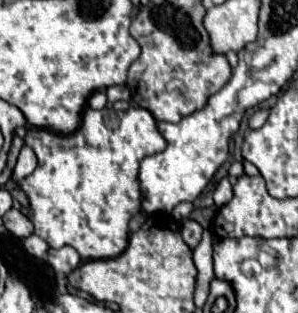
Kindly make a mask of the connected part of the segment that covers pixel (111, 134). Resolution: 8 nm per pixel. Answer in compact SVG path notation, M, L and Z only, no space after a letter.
M87 107L83 111L81 129L77 129L75 133L59 135L47 129L31 127L23 141L35 151L39 159L37 169L19 183L33 209L31 221L35 227L35 235L45 239L53 249L71 245L79 251L83 261L117 257L119 253L123 253L129 239L129 219L141 211L141 189L137 179L139 163L143 157L159 153L167 147L163 135L155 127L153 115L147 109L139 107L131 107L127 111L95 111Z

